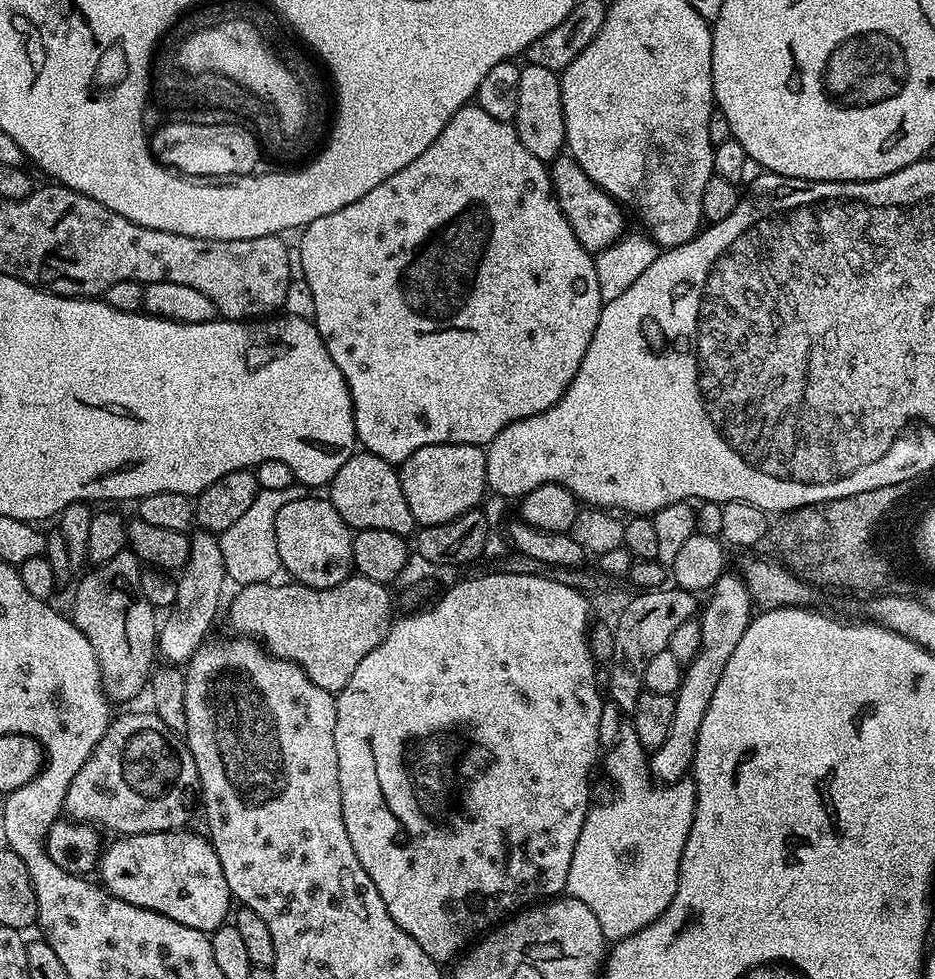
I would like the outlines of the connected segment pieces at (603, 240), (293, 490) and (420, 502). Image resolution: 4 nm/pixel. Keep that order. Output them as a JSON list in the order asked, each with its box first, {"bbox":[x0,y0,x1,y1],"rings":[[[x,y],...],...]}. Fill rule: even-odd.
[{"bbox":[551,154,625,254],"rings":[[[561,154],[551,161],[552,189],[556,191],[558,202],[566,214],[578,242],[595,254],[604,248],[615,244],[621,236],[625,235],[624,216],[621,205],[615,198],[606,194],[599,186],[586,175],[582,166],[567,154]],[[621,212],[621,213],[620,213]]]},{"bbox":[219,486,306,586],"rings":[[[293,486],[286,490],[261,490],[254,498],[254,506],[234,522],[225,532],[219,533],[222,556],[225,558],[225,574],[236,586],[246,584],[267,584],[281,575],[282,565],[278,558],[278,542],[274,522],[278,518],[278,510],[286,506],[286,502],[294,502],[306,495],[305,489]]]},{"bbox":[399,444,488,525],"rings":[[[435,444],[422,446],[422,450],[414,450],[410,458],[399,465],[402,494],[406,494],[406,506],[410,506],[410,514],[414,514],[417,525],[441,524],[450,522],[462,514],[473,511],[483,501],[488,488],[486,478],[486,452],[479,444]]]}]

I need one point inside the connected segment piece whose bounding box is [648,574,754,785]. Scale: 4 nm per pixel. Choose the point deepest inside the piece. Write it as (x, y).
(729, 609)

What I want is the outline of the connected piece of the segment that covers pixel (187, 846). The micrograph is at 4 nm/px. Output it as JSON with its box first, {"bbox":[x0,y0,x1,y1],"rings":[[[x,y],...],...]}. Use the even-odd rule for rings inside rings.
{"bbox":[98,830,233,933],"rings":[[[177,830],[174,832],[147,832],[146,834],[138,834],[137,836],[121,835],[112,845],[105,847],[99,855],[98,873],[100,872],[100,880],[103,891],[112,893],[113,896],[122,898],[122,902],[130,902],[139,908],[146,910],[154,910],[158,914],[162,914],[166,918],[172,918],[176,922],[182,922],[182,926],[190,926],[199,932],[213,933],[220,928],[229,919],[228,907],[233,907],[232,891],[230,886],[226,886],[226,874],[222,874],[222,862],[218,862],[218,854],[214,850],[212,841],[207,835],[196,832],[188,832],[189,830]]]}

